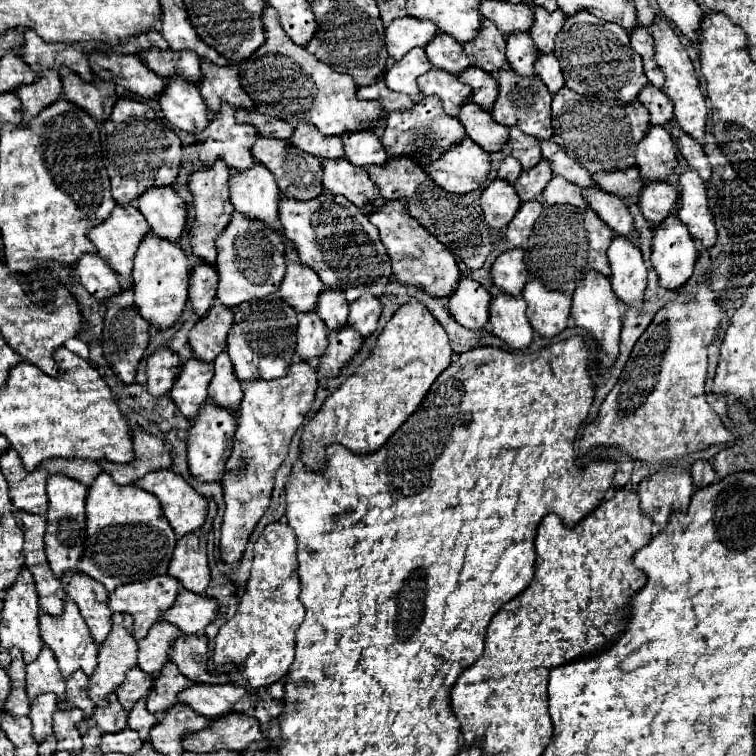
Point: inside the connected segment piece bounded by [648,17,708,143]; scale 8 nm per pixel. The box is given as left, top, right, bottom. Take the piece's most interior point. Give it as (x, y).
(681, 86)

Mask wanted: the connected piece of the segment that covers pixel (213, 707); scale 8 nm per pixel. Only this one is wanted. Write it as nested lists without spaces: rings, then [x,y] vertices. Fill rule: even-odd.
[[[226,683],[226,685],[192,685],[180,693],[180,703],[190,705],[196,713],[208,717],[208,719],[220,719],[226,717],[234,703],[240,699],[256,699],[254,693],[250,693],[244,687]]]

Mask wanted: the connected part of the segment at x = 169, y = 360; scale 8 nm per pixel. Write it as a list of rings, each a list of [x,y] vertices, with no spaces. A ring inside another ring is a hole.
[[[156,347],[154,353],[146,359],[146,377],[148,391],[152,395],[168,393],[176,375],[178,375],[180,357],[168,347]]]

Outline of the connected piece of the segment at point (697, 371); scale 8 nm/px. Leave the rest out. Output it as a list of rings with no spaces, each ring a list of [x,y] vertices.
[[[704,279],[696,285],[692,301],[678,303],[672,299],[654,315],[650,327],[636,341],[618,383],[600,405],[596,419],[584,427],[580,453],[600,445],[622,445],[632,459],[658,463],[714,443],[734,441],[732,431],[710,409],[704,391],[706,347],[716,337],[716,329],[724,317],[724,309],[708,283]]]

